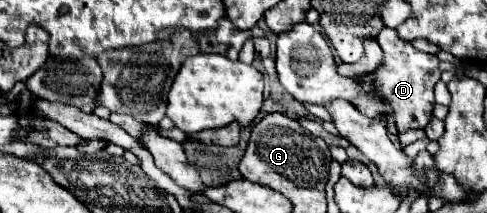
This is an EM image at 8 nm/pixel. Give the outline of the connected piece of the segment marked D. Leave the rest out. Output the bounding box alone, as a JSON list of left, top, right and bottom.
[277,22,439,134]

